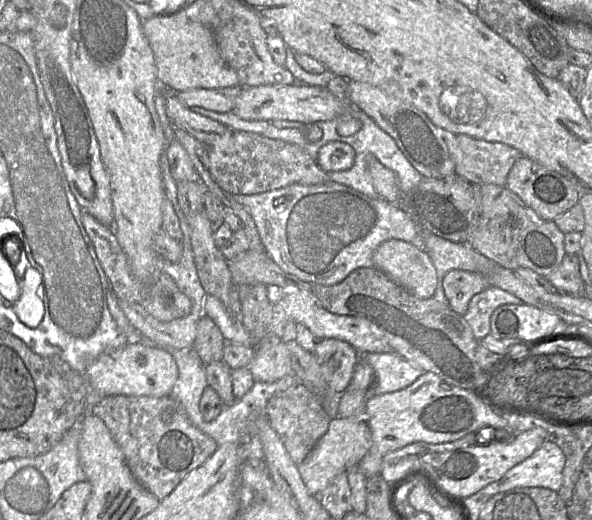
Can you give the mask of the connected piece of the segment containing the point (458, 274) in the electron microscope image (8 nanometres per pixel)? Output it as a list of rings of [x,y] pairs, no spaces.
[[[453,269],[444,276],[442,286],[451,310],[463,316],[471,298],[490,284],[482,273]]]

